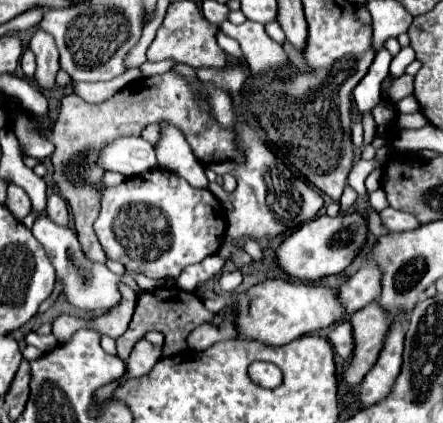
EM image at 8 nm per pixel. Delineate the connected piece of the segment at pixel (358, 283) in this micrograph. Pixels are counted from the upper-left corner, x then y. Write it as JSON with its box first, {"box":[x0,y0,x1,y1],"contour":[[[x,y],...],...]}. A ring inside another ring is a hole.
{"box":[337,266,381,316],"contour":[[[363,266],[357,274],[345,280],[337,290],[339,302],[345,308],[345,314],[351,316],[357,310],[365,308],[369,302],[377,298],[377,290],[381,290],[381,270],[377,266]]]}

